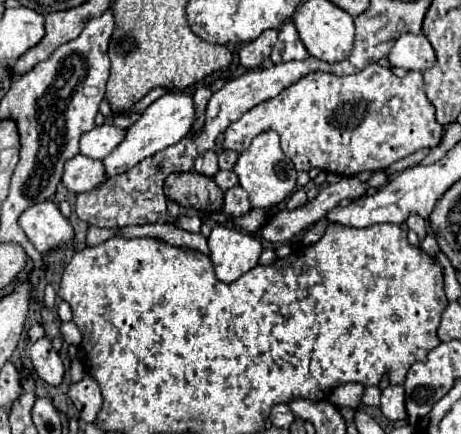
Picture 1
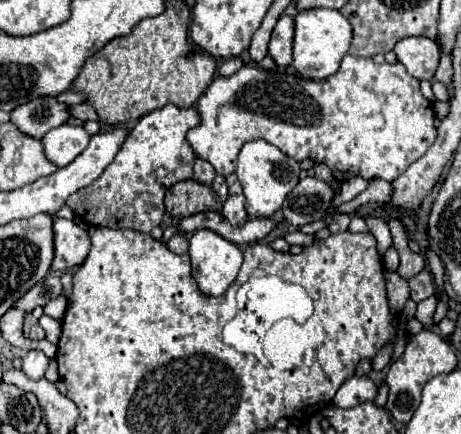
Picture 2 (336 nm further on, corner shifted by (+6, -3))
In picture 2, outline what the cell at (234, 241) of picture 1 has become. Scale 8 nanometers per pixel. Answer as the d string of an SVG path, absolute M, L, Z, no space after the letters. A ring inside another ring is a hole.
M197 230L189 240L189 260L191 260L191 274L199 286L199 290L207 296L223 296L227 288L235 282L237 272L243 262L243 252L237 244L221 238L211 230Z

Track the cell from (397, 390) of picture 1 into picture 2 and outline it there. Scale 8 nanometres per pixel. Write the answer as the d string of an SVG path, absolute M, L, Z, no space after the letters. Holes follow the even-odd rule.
M351 376L337 390L333 406L353 408L357 404L363 404L365 400L373 400L375 396L377 396L377 386L369 376Z

